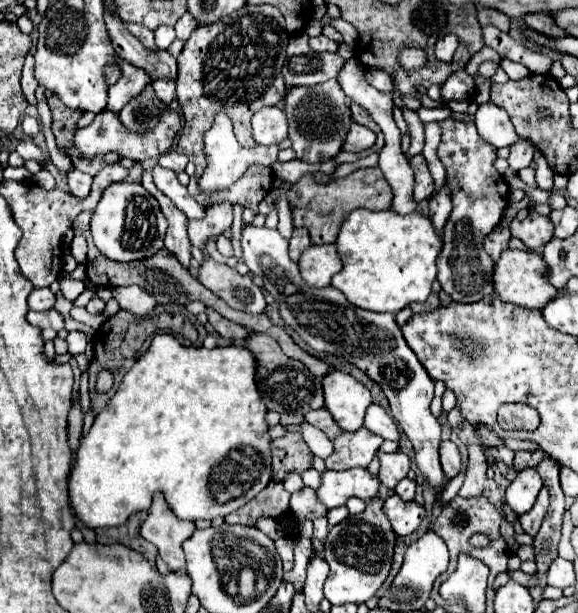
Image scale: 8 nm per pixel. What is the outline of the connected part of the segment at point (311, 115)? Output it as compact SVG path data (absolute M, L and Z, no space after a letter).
M329 80L313 88L291 88L285 96L285 112L289 118L289 140L293 142L293 150L299 160L315 164L325 162L341 152L345 132L353 120L347 96L341 92L337 80Z

